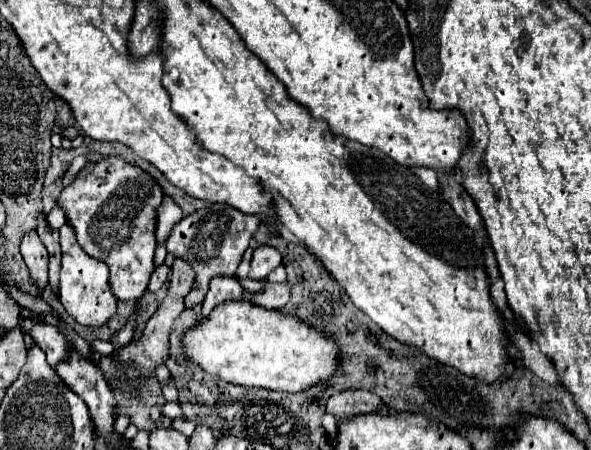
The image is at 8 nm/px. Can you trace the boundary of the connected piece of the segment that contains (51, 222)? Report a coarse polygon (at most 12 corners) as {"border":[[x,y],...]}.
{"border":[[54,202],[48,212],[48,226],[58,230],[66,220]]}

